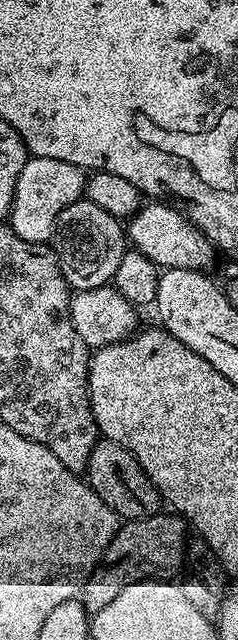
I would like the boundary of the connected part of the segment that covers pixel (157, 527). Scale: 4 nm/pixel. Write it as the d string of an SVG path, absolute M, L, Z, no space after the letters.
M162 511L152 517L127 520L119 524L118 532L108 543L101 561L95 565L90 577L82 585L80 600L87 614L104 611L124 587L137 581L168 581L186 565L188 525L170 511Z

